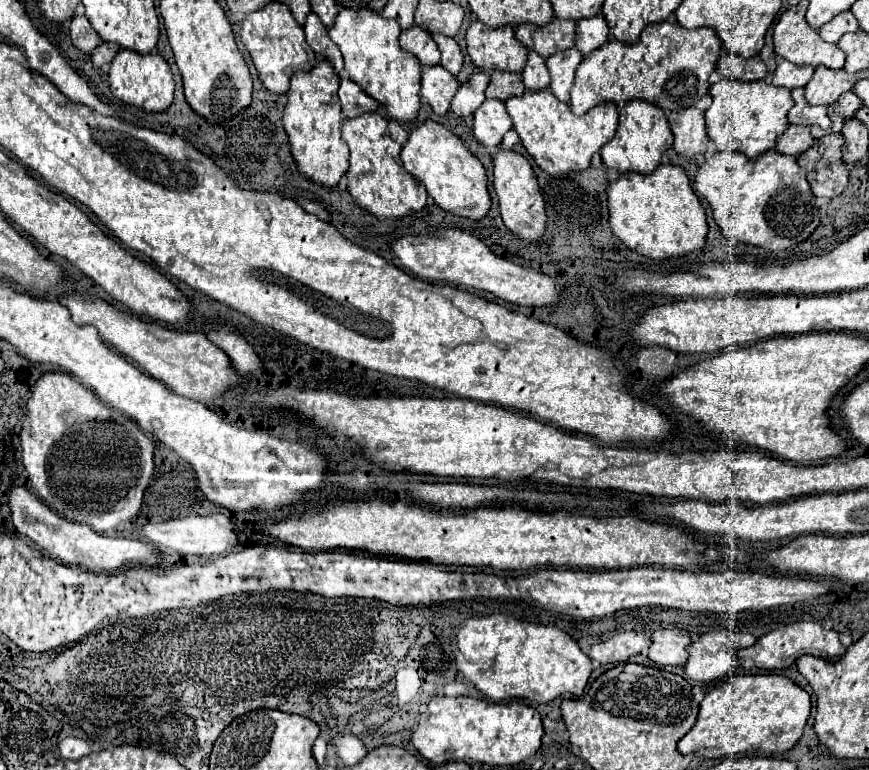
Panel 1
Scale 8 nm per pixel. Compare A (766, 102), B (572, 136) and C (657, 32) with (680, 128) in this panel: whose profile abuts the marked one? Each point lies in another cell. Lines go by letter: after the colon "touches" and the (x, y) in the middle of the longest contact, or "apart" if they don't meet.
A: touches (706, 127)
B: apart
C: touches (681, 109)

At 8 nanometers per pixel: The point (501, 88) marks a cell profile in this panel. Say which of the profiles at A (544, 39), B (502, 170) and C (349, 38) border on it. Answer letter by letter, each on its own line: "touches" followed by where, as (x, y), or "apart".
A: apart
B: apart
C: apart

